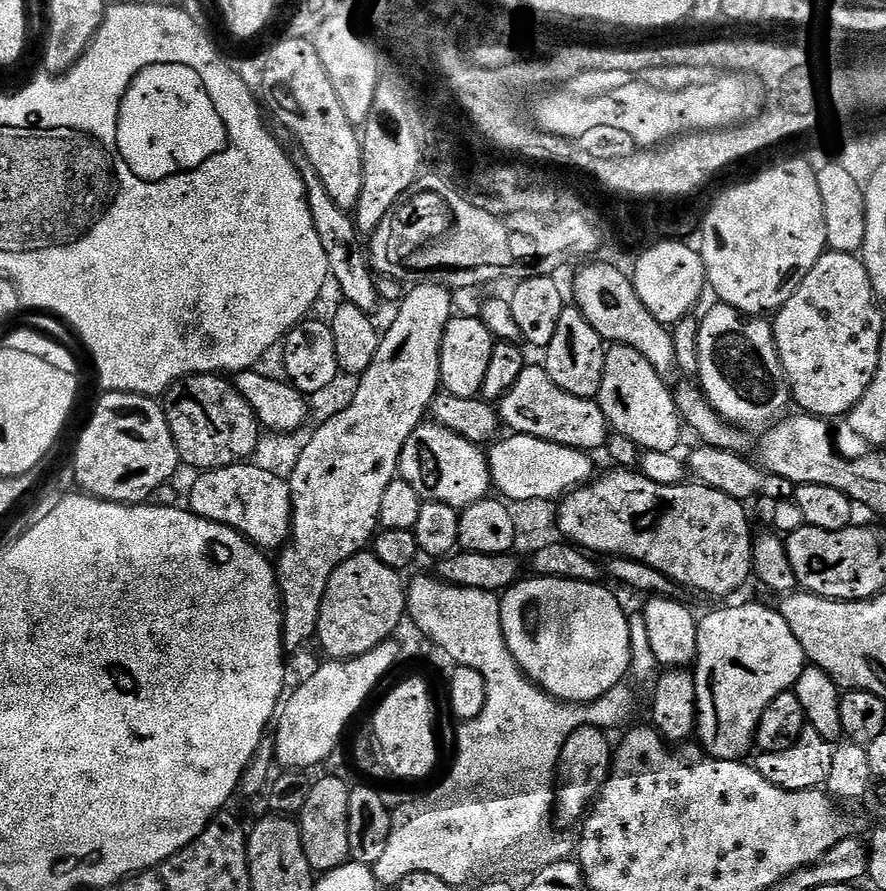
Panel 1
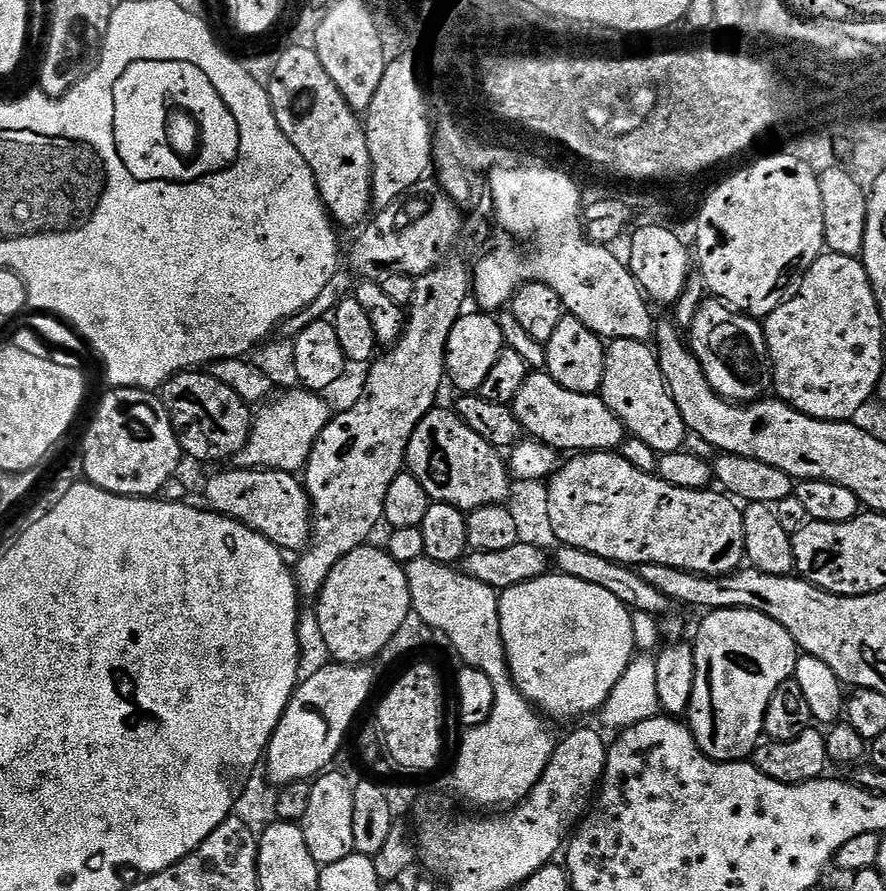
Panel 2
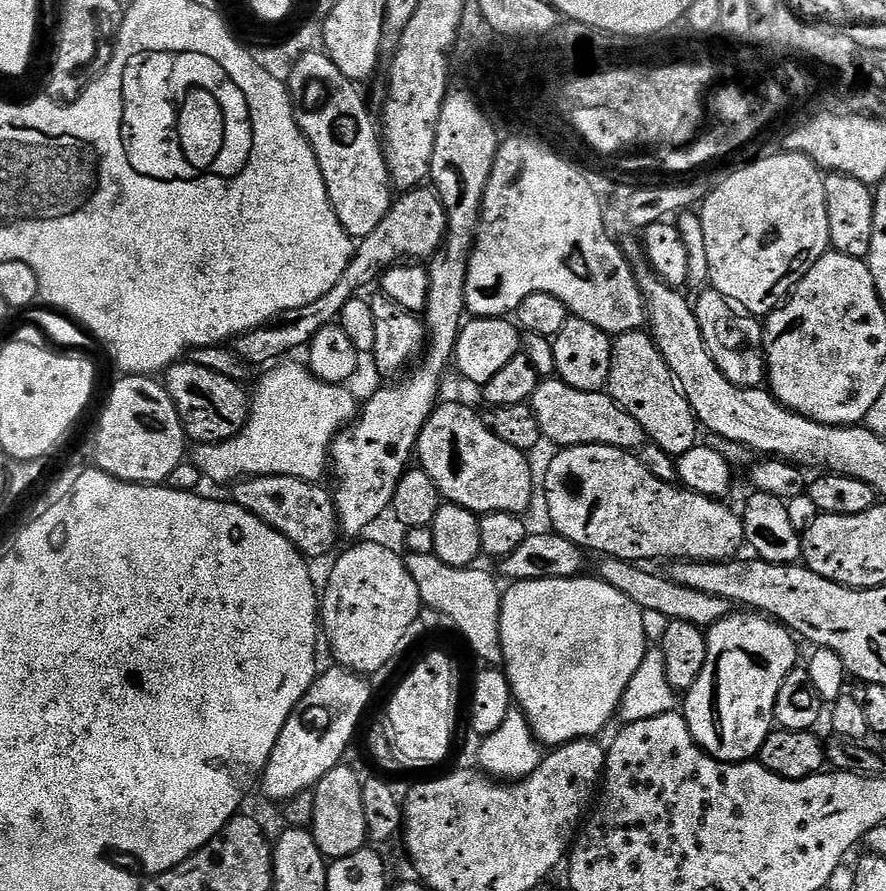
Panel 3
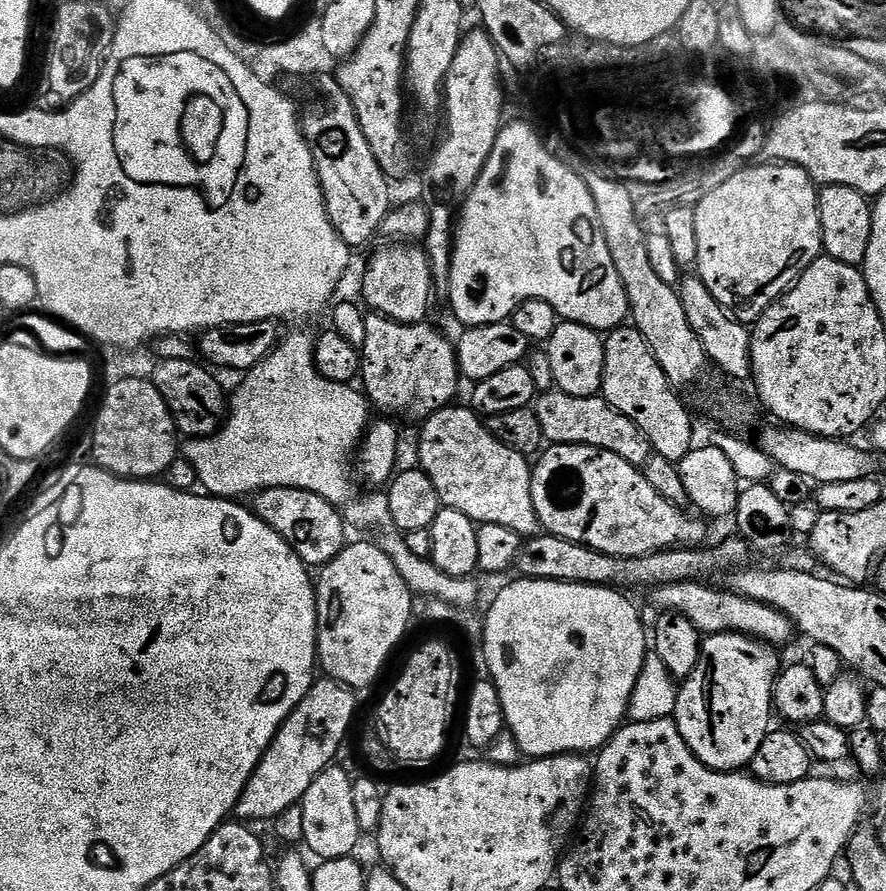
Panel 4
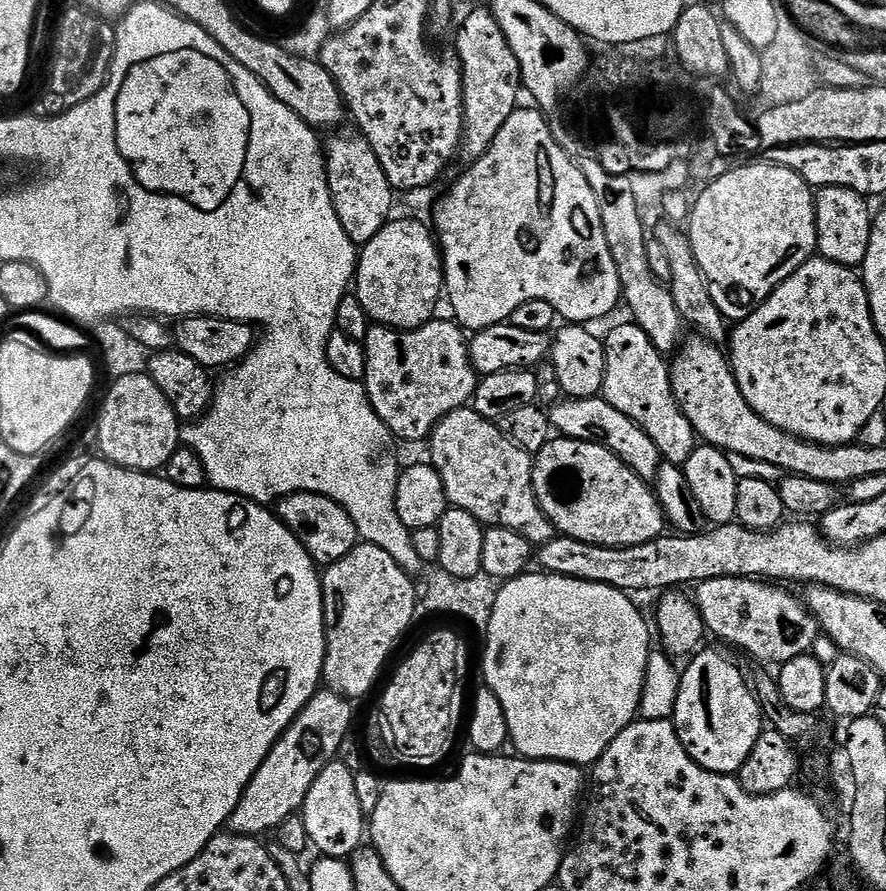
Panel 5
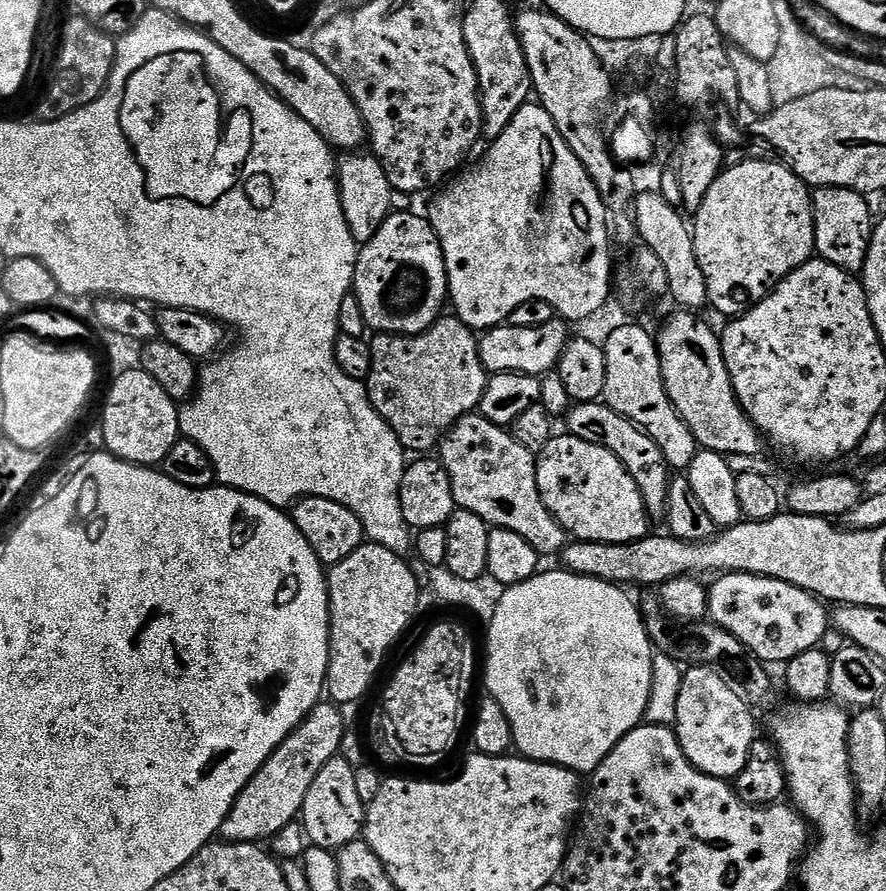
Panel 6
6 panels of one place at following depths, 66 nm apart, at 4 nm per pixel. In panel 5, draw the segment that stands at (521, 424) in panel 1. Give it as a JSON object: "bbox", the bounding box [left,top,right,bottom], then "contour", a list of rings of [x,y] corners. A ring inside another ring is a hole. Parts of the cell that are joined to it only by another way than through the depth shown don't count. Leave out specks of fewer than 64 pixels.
{"bbox":[550,398,662,481],"contour":[[[603,398],[590,400],[561,399],[550,408],[552,427],[561,437],[570,440],[581,440],[591,444],[601,444],[610,451],[634,474],[638,474],[643,480],[655,481],[662,463],[662,457],[658,446],[654,446],[654,438],[646,434],[622,410],[614,410],[614,406],[607,404]]]}

